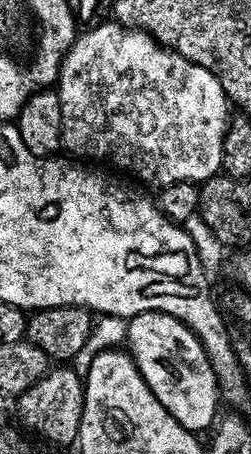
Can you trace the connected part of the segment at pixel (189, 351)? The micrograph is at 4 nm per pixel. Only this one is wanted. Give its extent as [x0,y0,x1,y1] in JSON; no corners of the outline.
[124,312,220,434]

